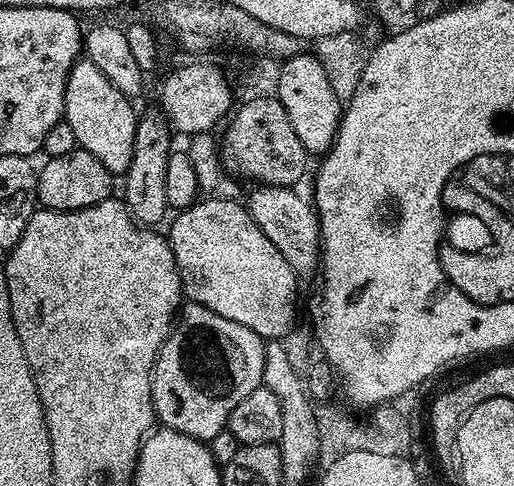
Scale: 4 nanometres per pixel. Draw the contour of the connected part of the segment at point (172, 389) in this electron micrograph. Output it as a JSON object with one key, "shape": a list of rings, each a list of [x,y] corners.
{"shape":[[[186,302],[180,308],[169,336],[161,347],[157,363],[153,366],[151,393],[156,418],[164,426],[202,441],[226,430],[235,405],[239,405],[239,401],[256,387],[262,386],[265,378],[265,345],[266,340],[247,329],[247,325],[239,325],[227,317],[219,317],[219,313],[198,303]]]}

